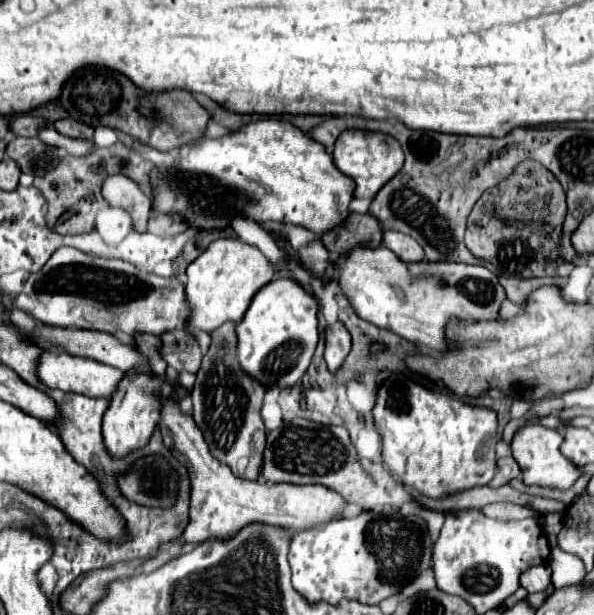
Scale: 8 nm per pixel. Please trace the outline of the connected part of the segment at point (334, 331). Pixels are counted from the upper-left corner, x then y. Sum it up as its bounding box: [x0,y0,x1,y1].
[324,323,350,373]

